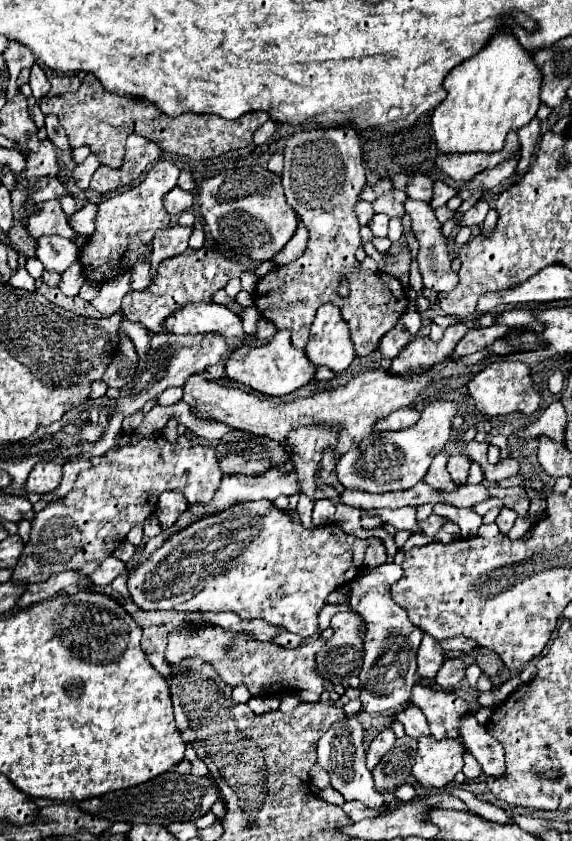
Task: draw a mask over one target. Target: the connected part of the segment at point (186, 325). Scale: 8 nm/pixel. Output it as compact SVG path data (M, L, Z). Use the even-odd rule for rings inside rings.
M187 304L167 318L165 328L173 334L221 334L231 346L245 340L241 318L219 304Z

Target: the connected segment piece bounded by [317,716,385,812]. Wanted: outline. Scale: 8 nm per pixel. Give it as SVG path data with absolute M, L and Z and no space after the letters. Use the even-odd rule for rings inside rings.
M357 716L345 718L337 724L333 724L319 740L317 744L317 762L321 768L325 768L331 776L331 786L339 790L345 800L359 800L367 808L373 808L381 812L383 808L383 796L373 788L371 772L365 768L365 744L363 744L363 730Z

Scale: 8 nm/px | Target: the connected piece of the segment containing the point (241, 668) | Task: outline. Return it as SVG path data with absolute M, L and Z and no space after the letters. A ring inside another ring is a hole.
M175 628L169 636L167 660L169 664L179 664L181 660L203 660L209 662L219 676L231 684L245 684L253 696L275 696L289 688L309 690L321 694L325 690L323 678L315 672L315 654L319 646L325 646L325 640L317 640L303 648L283 648L271 642L257 642L245 636L233 636L223 628L199 628L199 630L181 630Z

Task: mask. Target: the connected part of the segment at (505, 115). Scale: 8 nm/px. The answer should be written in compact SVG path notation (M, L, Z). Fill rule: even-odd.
M501 28L489 42L487 46L477 52L473 58L461 62L455 66L449 76L445 78L445 90L447 98L435 108L431 126L435 132L437 148L439 152L497 152L503 148L505 136L511 130L519 130L521 126L529 124L531 118L539 110L539 88L541 88L541 72L535 68L535 60L531 60L533 52L527 52L515 34L511 30Z

